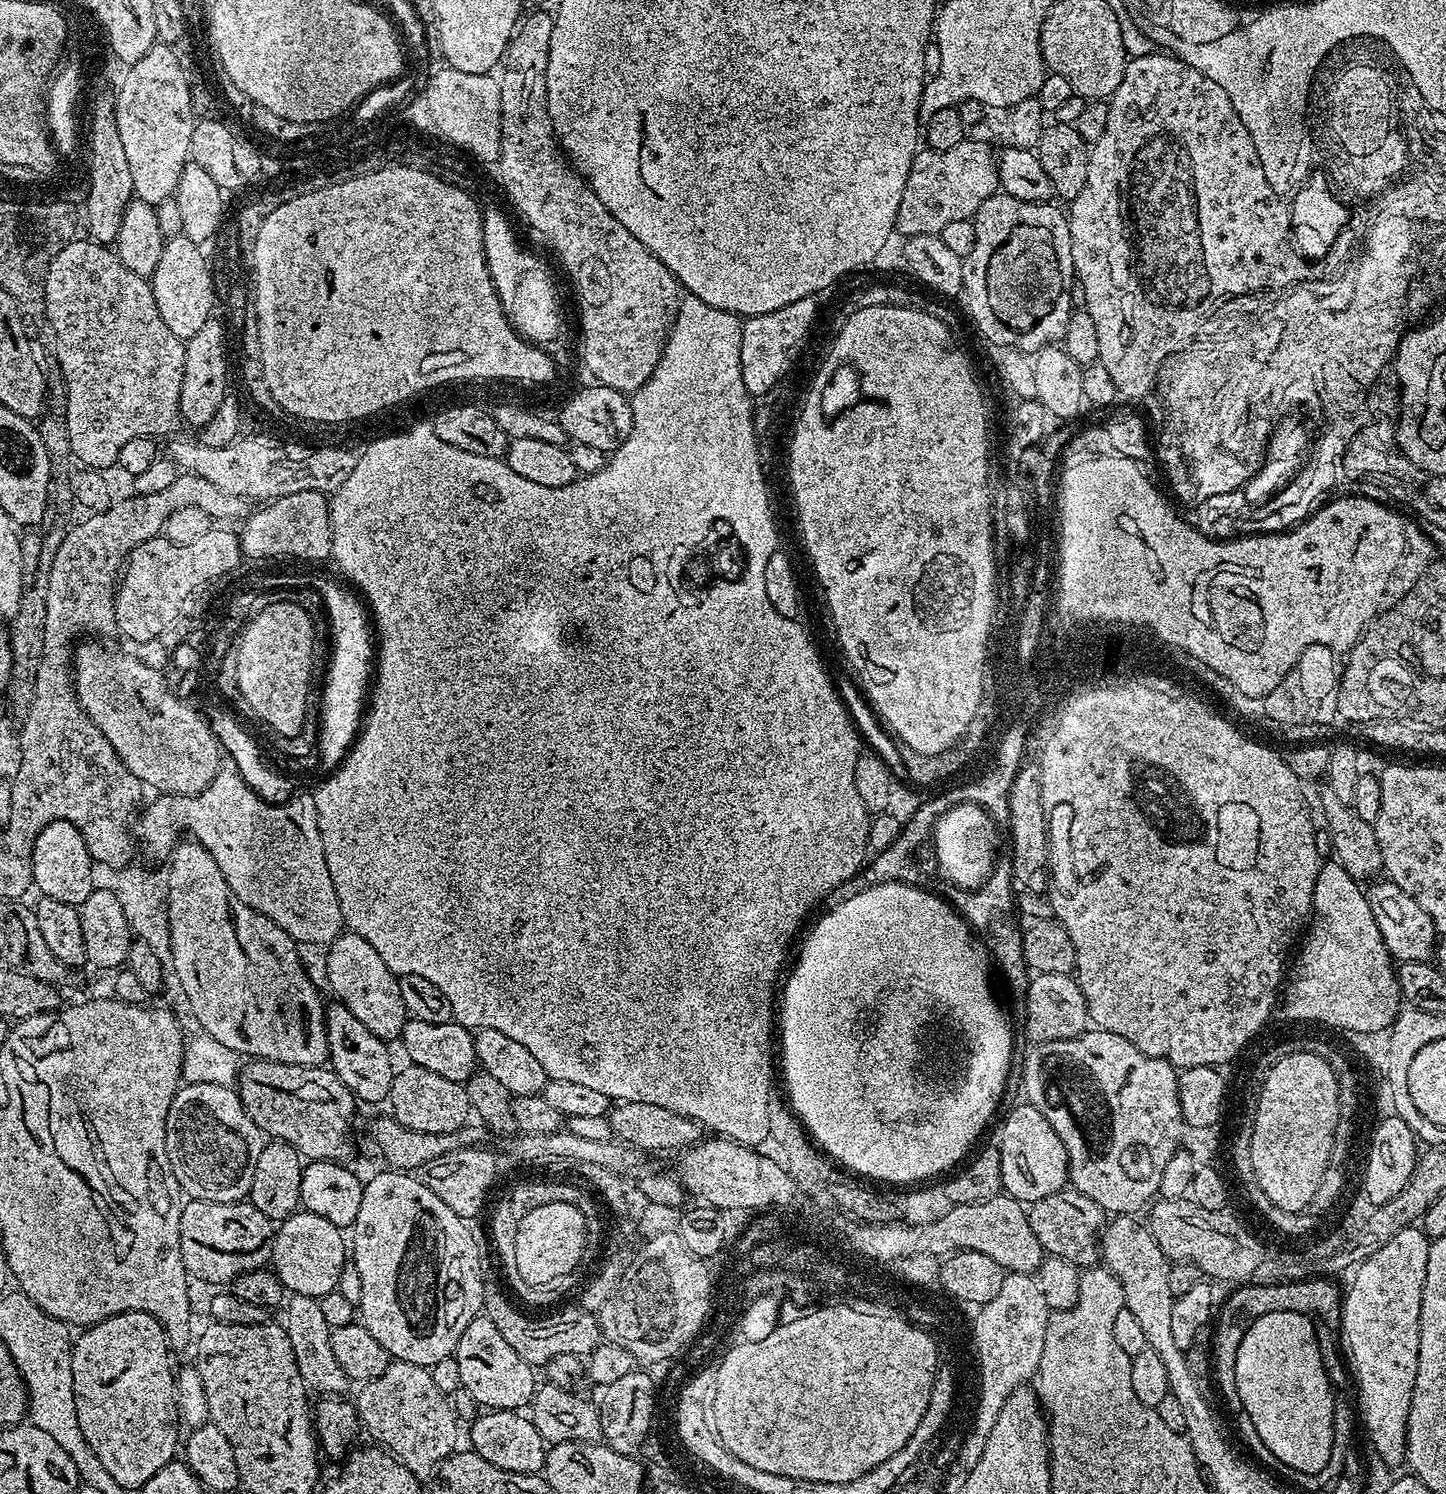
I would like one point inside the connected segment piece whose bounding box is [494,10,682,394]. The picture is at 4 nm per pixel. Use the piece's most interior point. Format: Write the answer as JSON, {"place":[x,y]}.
{"place":[628,298]}

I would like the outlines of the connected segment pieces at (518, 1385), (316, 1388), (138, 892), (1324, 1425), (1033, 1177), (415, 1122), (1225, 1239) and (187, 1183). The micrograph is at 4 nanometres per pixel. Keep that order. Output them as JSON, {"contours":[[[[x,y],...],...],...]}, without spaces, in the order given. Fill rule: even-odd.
{"contours":[[[[487,1314],[475,1316],[470,1322],[470,1326],[466,1326],[466,1330],[462,1330],[462,1338],[458,1338],[458,1346],[454,1353],[455,1360],[456,1372],[460,1375],[461,1386],[478,1403],[485,1404],[483,1406],[485,1409],[520,1410],[531,1405],[532,1398],[535,1396],[538,1387],[538,1379],[536,1380],[535,1374],[532,1373],[535,1372],[533,1365],[527,1364],[522,1358],[518,1358],[514,1346],[510,1346],[510,1342],[506,1342],[506,1338],[502,1338],[498,1326],[494,1326],[494,1322],[490,1322]]],[[[292,1294],[287,1297],[283,1308],[282,1327],[290,1338],[290,1350],[294,1350],[294,1362],[298,1362],[298,1374],[302,1374],[305,1384],[313,1393],[321,1392],[319,1395],[324,1398],[343,1397],[344,1391],[350,1387],[350,1381],[346,1370],[342,1370],[342,1365],[338,1363],[334,1346],[330,1346],[333,1328],[326,1326],[326,1318],[322,1315],[319,1299],[315,1296]]],[[[92,861],[91,884],[93,888],[110,890],[123,904],[128,924],[131,925],[135,937],[144,942],[149,952],[164,969],[171,969],[173,964],[173,951],[170,950],[169,922],[167,915],[160,914],[155,918],[151,898],[155,896],[158,888],[166,890],[169,886],[167,869],[152,870],[144,866],[130,864],[124,868],[113,868],[105,862]]],[[[1278,1310],[1270,1314],[1262,1314],[1262,1318],[1258,1318],[1248,1327],[1242,1342],[1238,1346],[1238,1354],[1234,1362],[1234,1378],[1236,1379],[1234,1391],[1236,1391],[1237,1398],[1240,1399],[1241,1406],[1244,1407],[1245,1414],[1248,1415],[1247,1423],[1253,1426],[1259,1437],[1262,1438],[1262,1442],[1265,1444],[1265,1453],[1274,1454],[1278,1461],[1292,1467],[1294,1471],[1305,1472],[1310,1476],[1314,1476],[1318,1470],[1322,1470],[1322,1466],[1326,1466],[1326,1462],[1330,1462],[1330,1450],[1334,1446],[1334,1410],[1336,1409],[1338,1396],[1337,1393],[1332,1393],[1334,1385],[1329,1380],[1326,1374],[1326,1366],[1322,1362],[1313,1317],[1305,1316],[1302,1312],[1291,1312],[1290,1310]]],[[[1021,1102],[1004,1120],[998,1141],[1002,1158],[1003,1191],[1025,1205],[1062,1191],[1069,1183],[1068,1151],[1062,1138],[1050,1126],[1047,1115],[1033,1104]]],[[[409,1063],[407,1067],[393,1075],[392,1089],[387,1098],[387,1103],[392,1104],[391,1115],[396,1121],[422,1134],[446,1134],[469,1123],[468,1089],[464,1084],[450,1082],[450,1078],[442,1078],[442,1074],[434,1074],[434,1070],[426,1070],[414,1063]]],[[[1191,1198],[1176,1201],[1157,1199],[1151,1208],[1152,1217],[1146,1220],[1147,1227],[1150,1229],[1152,1237],[1158,1242],[1160,1249],[1168,1255],[1169,1261],[1197,1264],[1205,1277],[1213,1276],[1213,1278],[1208,1277],[1213,1281],[1240,1280],[1236,1282],[1248,1282],[1255,1277],[1252,1275],[1260,1268],[1260,1240],[1238,1217],[1231,1216],[1231,1211],[1206,1210],[1194,1203]]],[[[184,1084],[176,1089],[176,1097],[170,1102],[170,1110],[166,1114],[166,1154],[181,1193],[193,1200],[227,1204],[243,1201],[251,1190],[258,1156],[265,1143],[264,1133],[250,1118],[250,1114],[246,1114],[240,1093],[235,1087],[227,1084]]]]}

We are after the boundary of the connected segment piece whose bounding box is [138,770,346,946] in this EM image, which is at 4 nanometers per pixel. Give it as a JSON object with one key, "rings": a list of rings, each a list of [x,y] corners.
{"rings":[[[222,770],[210,782],[210,786],[206,786],[198,794],[194,794],[193,796],[160,794],[155,798],[157,800],[152,805],[149,806],[148,804],[140,812],[138,821],[139,843],[141,845],[144,843],[154,855],[167,857],[172,849],[180,843],[182,837],[185,834],[190,834],[191,839],[195,840],[197,844],[200,844],[206,850],[210,850],[210,858],[214,858],[214,862],[218,862],[218,870],[222,870],[222,878],[226,878],[230,890],[234,890],[234,894],[238,894],[238,898],[242,898],[242,902],[246,902],[246,906],[250,906],[250,910],[258,910],[258,914],[270,918],[270,922],[282,926],[282,930],[286,930],[286,934],[290,934],[290,938],[295,940],[297,945],[321,944],[321,946],[327,946],[341,932],[345,931],[346,925],[342,918],[342,906],[338,906],[338,890],[334,890],[334,882],[330,879],[330,870],[326,867],[326,854],[322,850],[322,834],[318,830],[318,810],[316,809],[315,795],[299,796],[299,794],[296,794],[284,803],[268,804],[254,790],[250,790],[250,786],[246,786],[246,782],[239,772],[235,770],[229,770],[229,772],[228,770]]]}

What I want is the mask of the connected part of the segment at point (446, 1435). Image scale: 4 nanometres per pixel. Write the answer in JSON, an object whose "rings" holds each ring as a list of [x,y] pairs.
{"rings":[[[392,1360],[388,1369],[378,1378],[367,1381],[354,1399],[361,1425],[369,1428],[381,1440],[377,1441],[418,1478],[431,1477],[437,1466],[457,1451],[456,1439],[460,1436],[456,1412],[448,1405],[432,1374],[422,1366]]]}

